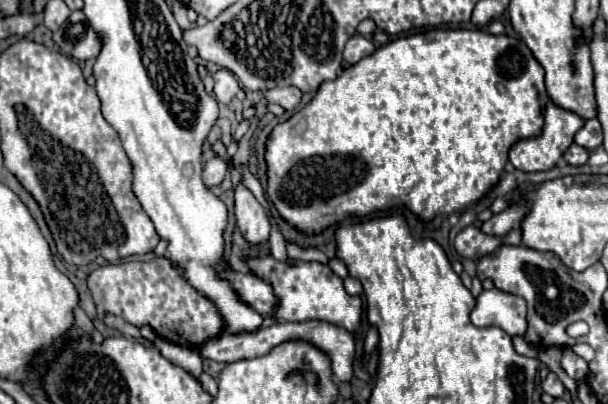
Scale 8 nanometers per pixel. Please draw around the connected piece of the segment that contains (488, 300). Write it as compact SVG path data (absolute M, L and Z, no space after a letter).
M491 289L483 291L475 301L477 305L471 311L475 327L499 327L511 337L525 337L527 319L523 297Z

